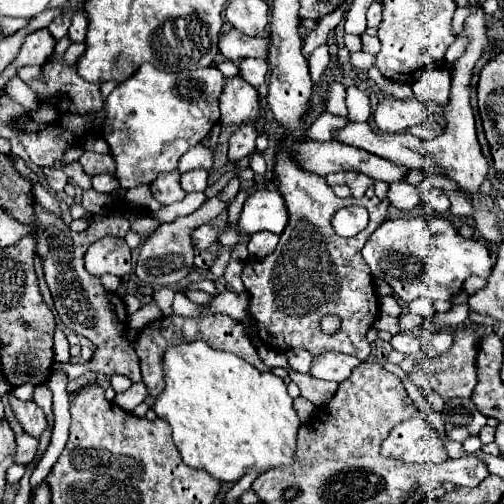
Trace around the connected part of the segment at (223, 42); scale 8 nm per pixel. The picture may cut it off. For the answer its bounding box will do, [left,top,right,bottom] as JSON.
[217,28,271,60]

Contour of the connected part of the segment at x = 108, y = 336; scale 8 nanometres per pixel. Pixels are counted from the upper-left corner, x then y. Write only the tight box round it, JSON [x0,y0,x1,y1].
[27,202,141,382]

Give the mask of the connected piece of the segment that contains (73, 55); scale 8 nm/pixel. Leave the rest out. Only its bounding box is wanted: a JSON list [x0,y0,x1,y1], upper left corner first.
[65,42,85,64]

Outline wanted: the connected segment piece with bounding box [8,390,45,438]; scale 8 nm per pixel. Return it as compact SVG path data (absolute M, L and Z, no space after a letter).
M11 390L8 391L8 394L11 410L13 410L17 422L21 424L21 428L25 430L25 434L29 434L33 438L39 438L39 434L45 430L45 414L43 414L43 410L33 400L21 402L21 400L15 398Z

